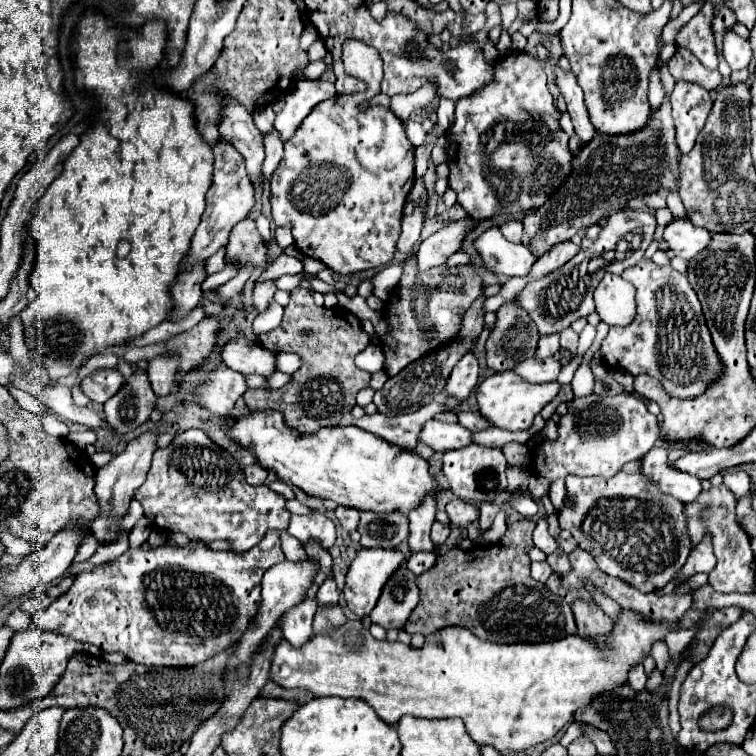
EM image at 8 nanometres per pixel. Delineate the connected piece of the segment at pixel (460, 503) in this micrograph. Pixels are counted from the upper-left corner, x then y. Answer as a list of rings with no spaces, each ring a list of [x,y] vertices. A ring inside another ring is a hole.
[[[452,500],[448,502],[446,506],[446,514],[450,518],[450,524],[452,526],[458,526],[458,528],[466,528],[468,524],[476,522],[478,520],[478,506],[466,502],[466,500]]]

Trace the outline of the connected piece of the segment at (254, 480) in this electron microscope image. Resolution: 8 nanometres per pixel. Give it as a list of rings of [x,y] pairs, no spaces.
[[[252,464],[252,466],[246,466],[246,468],[244,468],[244,476],[246,476],[246,482],[248,482],[248,484],[260,486],[260,484],[264,484],[268,472],[266,472],[266,468],[262,468],[260,464]]]

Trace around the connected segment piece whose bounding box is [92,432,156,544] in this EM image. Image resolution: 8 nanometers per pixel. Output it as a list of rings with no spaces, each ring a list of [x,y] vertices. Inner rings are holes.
[[[146,432],[140,438],[128,442],[128,446],[124,448],[124,452],[116,454],[104,468],[100,468],[96,472],[94,492],[96,492],[96,500],[100,504],[100,514],[92,522],[92,534],[96,536],[96,540],[100,544],[110,544],[110,542],[118,540],[118,536],[122,532],[128,532],[128,530],[120,528],[120,518],[128,516],[130,502],[132,502],[136,490],[146,480],[146,474],[148,474],[148,468],[150,468],[154,450],[156,450],[156,432]]]

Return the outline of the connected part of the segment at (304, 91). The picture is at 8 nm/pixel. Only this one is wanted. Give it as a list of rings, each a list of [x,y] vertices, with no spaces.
[[[302,80],[292,86],[292,92],[286,94],[286,106],[276,116],[274,128],[282,142],[288,142],[302,120],[312,112],[312,108],[328,98],[336,96],[336,88],[332,82],[324,80]]]

